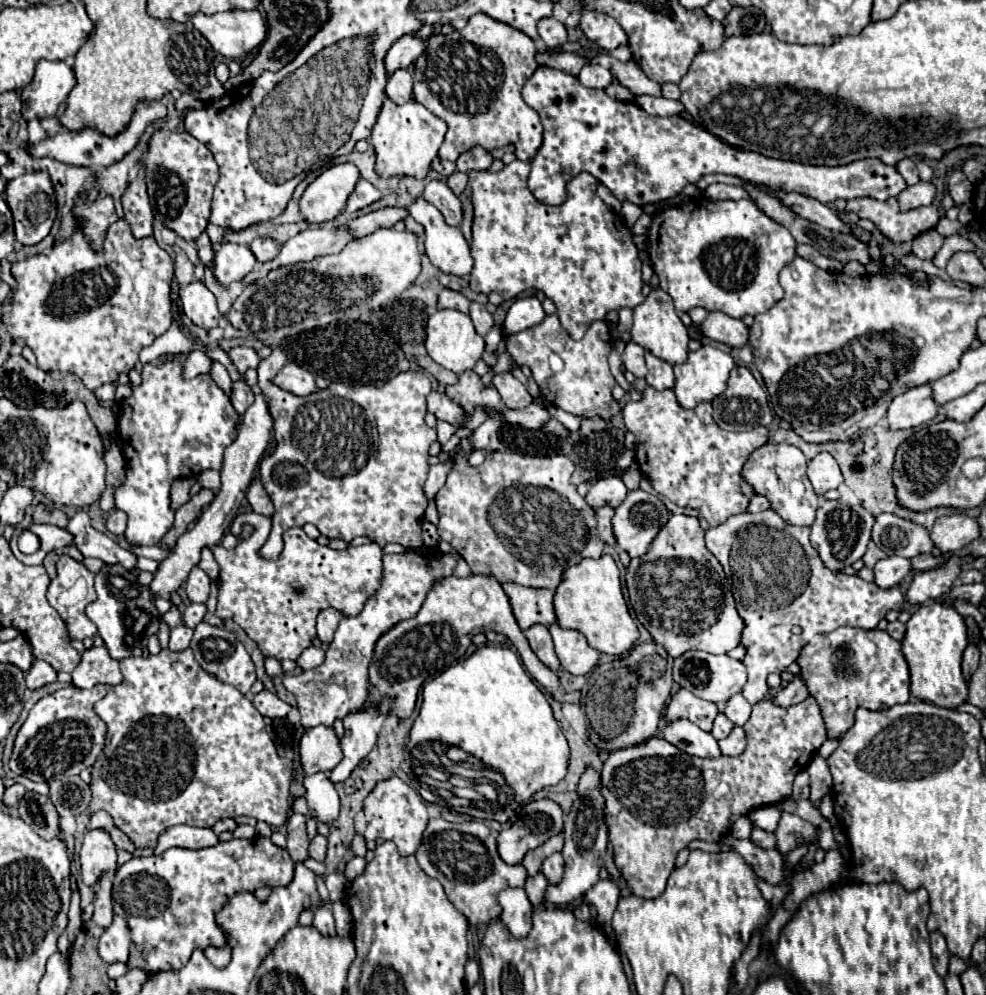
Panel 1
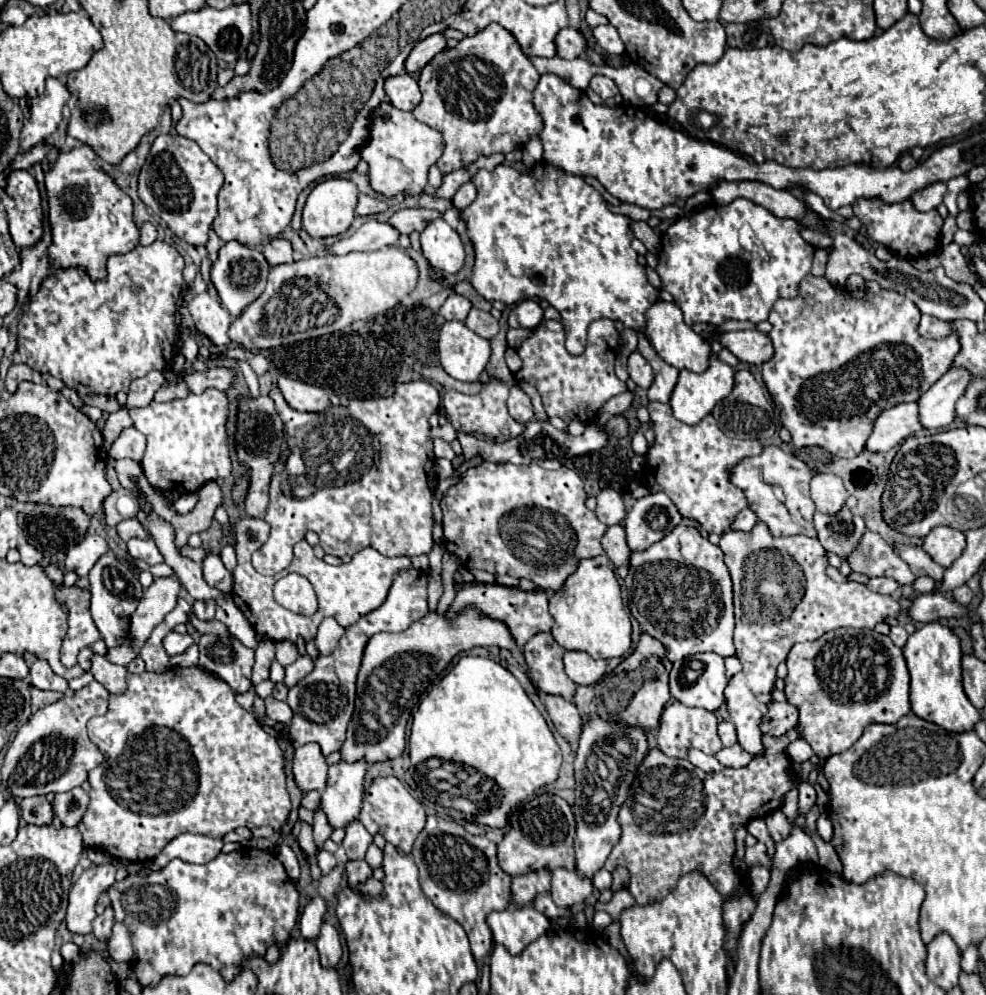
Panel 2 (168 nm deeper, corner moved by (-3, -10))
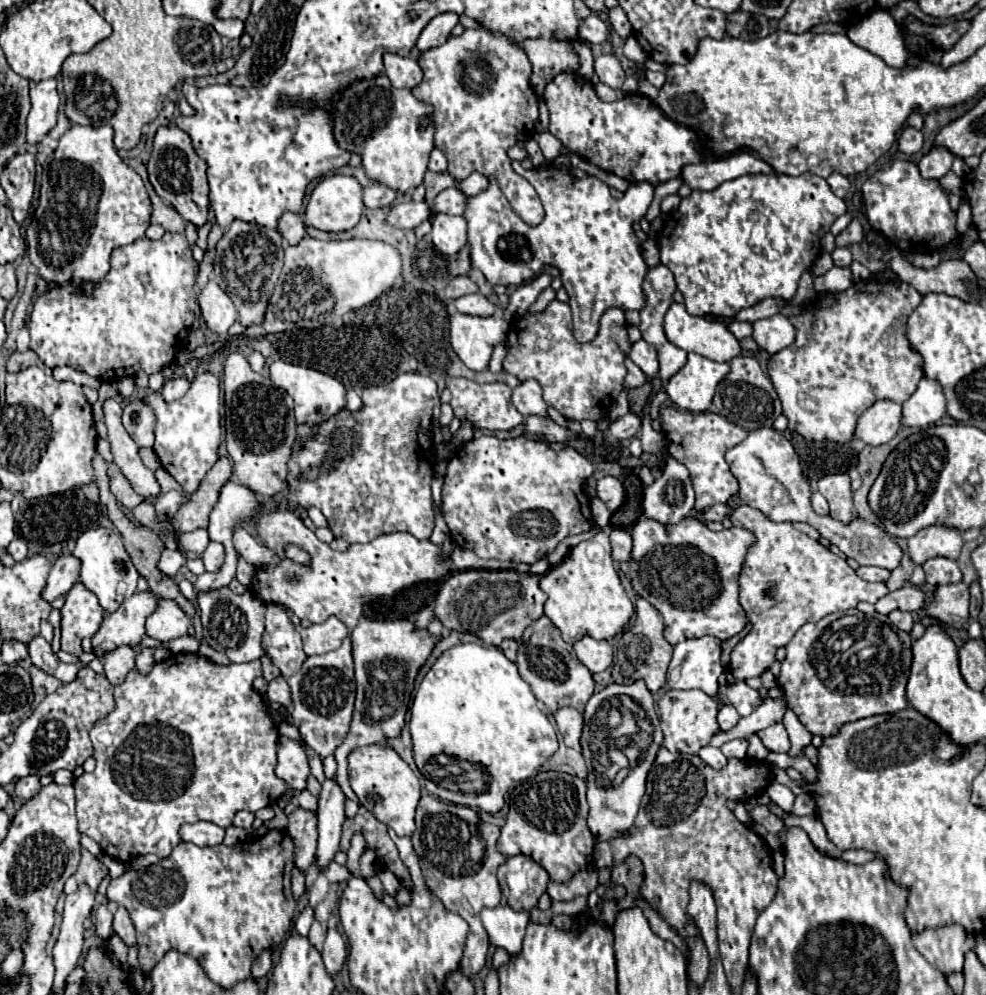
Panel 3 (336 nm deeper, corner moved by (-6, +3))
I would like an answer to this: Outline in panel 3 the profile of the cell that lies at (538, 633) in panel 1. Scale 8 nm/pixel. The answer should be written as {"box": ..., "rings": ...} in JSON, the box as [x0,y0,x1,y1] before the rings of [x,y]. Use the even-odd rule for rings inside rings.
{"box":[516,617,594,713],"rings":[[[540,617],[534,623],[534,633],[528,641],[522,641],[516,655],[516,667],[524,681],[530,683],[536,699],[550,711],[556,713],[562,707],[574,707],[576,711],[584,711],[586,701],[594,693],[592,673],[574,657],[574,649],[560,637],[560,631],[548,617]]]}

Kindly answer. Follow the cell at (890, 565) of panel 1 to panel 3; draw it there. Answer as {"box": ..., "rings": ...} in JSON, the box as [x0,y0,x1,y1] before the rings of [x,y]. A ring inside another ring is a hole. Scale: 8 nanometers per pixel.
{"box":[856,565,890,581],"rings":[[[860,565],[856,569],[856,575],[862,577],[862,579],[866,579],[866,581],[886,581],[890,577],[890,571],[882,569],[882,567],[872,567],[872,565],[864,567],[864,565]]]}

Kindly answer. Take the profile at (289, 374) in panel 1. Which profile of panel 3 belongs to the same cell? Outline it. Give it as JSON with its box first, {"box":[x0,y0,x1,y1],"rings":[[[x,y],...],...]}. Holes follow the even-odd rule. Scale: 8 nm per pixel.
{"box":[270,359,348,427],"rings":[[[278,359],[270,365],[270,379],[274,381],[274,385],[282,387],[294,399],[294,413],[296,413],[298,425],[318,427],[318,423],[334,417],[338,411],[342,411],[346,407],[346,391],[348,389],[338,379],[334,379],[326,373],[320,373],[316,369],[292,365],[292,363]]]}

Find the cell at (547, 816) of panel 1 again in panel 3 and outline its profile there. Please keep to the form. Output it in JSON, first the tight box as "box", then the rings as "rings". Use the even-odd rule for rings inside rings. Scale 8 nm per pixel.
{"box":[496,771,596,883],"rings":[[[540,771],[536,777],[526,779],[524,783],[512,789],[508,797],[508,805],[510,805],[510,811],[506,815],[506,823],[502,827],[502,833],[496,845],[504,857],[512,857],[518,853],[528,855],[548,871],[552,881],[558,881],[558,883],[568,881],[570,877],[574,877],[574,873],[594,865],[592,851],[594,851],[596,841],[586,825],[586,819],[588,819],[586,779],[570,775],[570,773],[560,773],[560,771]]]}

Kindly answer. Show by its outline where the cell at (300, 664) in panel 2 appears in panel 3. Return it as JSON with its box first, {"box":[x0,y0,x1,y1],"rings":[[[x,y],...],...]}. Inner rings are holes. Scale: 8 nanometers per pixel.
{"box":[262,605,306,677],"rings":[[[268,605],[266,609],[266,629],[262,635],[262,649],[270,657],[284,677],[294,675],[306,661],[302,649],[302,639],[290,617],[280,605]]]}

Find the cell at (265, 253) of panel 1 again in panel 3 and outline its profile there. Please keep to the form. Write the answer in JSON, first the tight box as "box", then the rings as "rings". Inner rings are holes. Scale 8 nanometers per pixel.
{"box":[278,213,306,245],"rings":[[[284,213],[278,223],[278,231],[290,245],[298,245],[300,239],[306,235],[306,225],[298,213]]]}

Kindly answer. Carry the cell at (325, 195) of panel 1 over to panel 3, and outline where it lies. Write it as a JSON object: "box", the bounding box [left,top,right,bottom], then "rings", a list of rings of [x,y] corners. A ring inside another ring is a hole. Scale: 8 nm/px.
{"box":[304,175,364,233],"rings":[[[328,175],[312,191],[306,213],[304,213],[304,223],[320,231],[336,231],[336,233],[348,231],[360,221],[362,209],[364,209],[364,203],[362,203],[360,183],[348,175]]]}

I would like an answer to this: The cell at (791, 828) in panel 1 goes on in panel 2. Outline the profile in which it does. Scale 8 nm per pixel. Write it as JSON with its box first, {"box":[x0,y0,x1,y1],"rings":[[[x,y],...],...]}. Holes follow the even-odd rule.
{"box":[767,810,791,842],"rings":[[[775,810],[775,812],[771,812],[767,818],[767,828],[769,828],[769,834],[771,834],[771,838],[775,840],[775,842],[781,842],[781,838],[787,838],[789,834],[791,834],[791,822],[789,822],[789,818],[781,812],[781,810]]]}

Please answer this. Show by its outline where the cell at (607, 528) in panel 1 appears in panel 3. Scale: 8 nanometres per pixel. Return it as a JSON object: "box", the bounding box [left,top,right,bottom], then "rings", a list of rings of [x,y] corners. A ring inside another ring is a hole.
{"box":[610,529,632,563],"rings":[[[612,529],[610,531],[610,543],[612,543],[612,559],[618,563],[630,561],[632,551],[632,537],[626,529]]]}

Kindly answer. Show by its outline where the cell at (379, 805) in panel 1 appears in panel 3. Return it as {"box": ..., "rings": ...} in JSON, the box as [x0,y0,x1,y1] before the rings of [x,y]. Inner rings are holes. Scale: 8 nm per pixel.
{"box":[348,745,420,835],"rings":[[[388,745],[358,747],[348,757],[350,787],[362,807],[366,807],[380,823],[394,829],[396,835],[414,833],[414,811],[420,801],[420,781],[406,761]]]}

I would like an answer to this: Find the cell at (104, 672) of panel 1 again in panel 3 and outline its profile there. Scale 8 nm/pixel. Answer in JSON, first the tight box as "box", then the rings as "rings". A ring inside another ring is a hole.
{"box":[102,647,136,685],"rings":[[[118,647],[110,653],[106,653],[102,657],[102,663],[106,669],[106,679],[112,685],[120,685],[124,681],[124,677],[128,675],[128,671],[134,667],[134,657],[136,657],[136,653],[132,651],[132,647]]]}

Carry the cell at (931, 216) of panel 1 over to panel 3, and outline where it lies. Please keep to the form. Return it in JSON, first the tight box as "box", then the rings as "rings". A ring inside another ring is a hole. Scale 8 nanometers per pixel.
{"box":[862,159,956,249],"rings":[[[898,159],[888,169],[876,171],[862,187],[864,209],[872,229],[884,233],[898,249],[912,249],[912,241],[928,241],[942,247],[956,239],[956,213],[948,203],[948,193],[938,181],[926,181],[914,161]]]}

